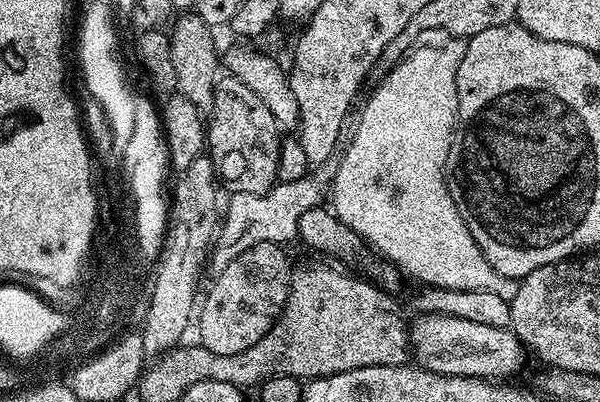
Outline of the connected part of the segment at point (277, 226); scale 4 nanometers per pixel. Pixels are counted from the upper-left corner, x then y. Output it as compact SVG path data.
M323 171L316 173L319 174L308 173L295 181L276 182L274 188L267 193L231 193L209 253L209 261L215 265L214 268L227 266L237 255L243 254L249 247L260 245L261 242L283 245L287 241L295 241L298 238L301 215L320 206L329 191L330 176L323 174Z

